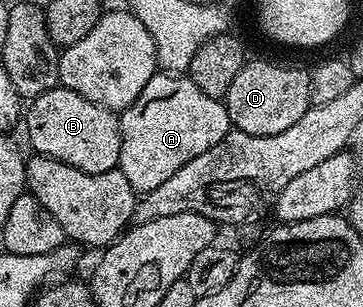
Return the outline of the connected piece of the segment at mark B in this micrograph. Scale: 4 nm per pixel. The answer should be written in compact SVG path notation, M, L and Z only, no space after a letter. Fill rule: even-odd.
M60 87L47 91L43 95L32 98L23 113L23 126L29 132L29 141L33 144L34 154L59 159L71 167L79 167L79 171L102 173L119 166L121 150L121 122L118 114L112 109L104 109L91 99L83 99L83 95L75 95L75 91Z

